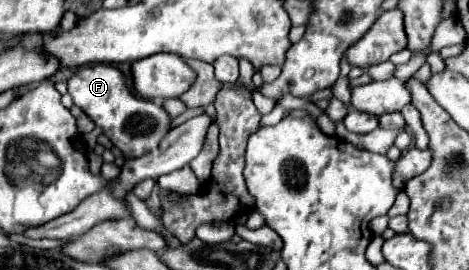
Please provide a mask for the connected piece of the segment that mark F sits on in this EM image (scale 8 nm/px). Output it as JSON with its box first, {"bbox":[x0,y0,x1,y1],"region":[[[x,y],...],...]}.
{"bbox":[66,63,168,157],"region":[[[98,63],[90,67],[80,67],[66,81],[66,85],[68,93],[74,99],[74,105],[78,105],[96,123],[96,127],[102,127],[104,135],[122,153],[126,153],[126,157],[140,157],[144,153],[154,151],[162,137],[168,133],[168,113],[158,103],[142,99],[134,91],[130,91],[126,77],[112,65]]]}

